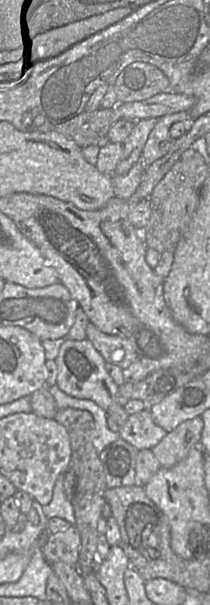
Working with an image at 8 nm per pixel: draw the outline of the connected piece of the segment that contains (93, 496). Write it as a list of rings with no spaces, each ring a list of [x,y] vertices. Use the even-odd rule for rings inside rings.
[[[64,408],[56,412],[54,419],[67,430],[71,441],[71,466],[76,474],[76,489],[72,504],[75,514],[75,525],[80,533],[81,545],[77,569],[84,575],[97,566],[98,523],[102,516],[102,508],[106,503],[105,491],[107,489],[105,474],[99,454],[93,445],[92,433],[94,419],[92,414],[85,409]]]

